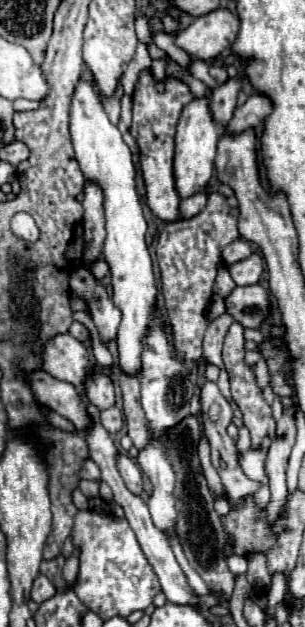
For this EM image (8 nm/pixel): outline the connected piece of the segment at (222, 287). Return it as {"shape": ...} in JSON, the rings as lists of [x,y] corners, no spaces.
{"shape":[[[222,266],[222,272],[218,272],[218,276],[216,276],[216,286],[214,286],[214,292],[218,294],[218,296],[222,296],[222,298],[226,298],[232,290],[234,290],[234,280],[232,280],[232,276],[228,274],[228,270],[226,270],[226,266]]]}

